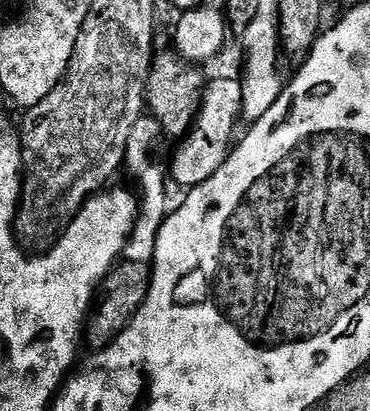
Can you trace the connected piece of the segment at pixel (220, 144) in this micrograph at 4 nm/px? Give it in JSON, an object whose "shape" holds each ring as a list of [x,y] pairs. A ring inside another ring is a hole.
{"shape":[[[216,80],[207,85],[204,90],[204,99],[200,106],[200,112],[196,116],[196,123],[192,125],[192,131],[183,137],[180,149],[172,156],[172,168],[170,164],[170,176],[184,187],[184,190],[196,188],[206,178],[210,178],[226,162],[228,153],[234,147],[234,137],[237,135],[236,123],[241,123],[244,103],[242,102],[243,83],[236,80]]]}

